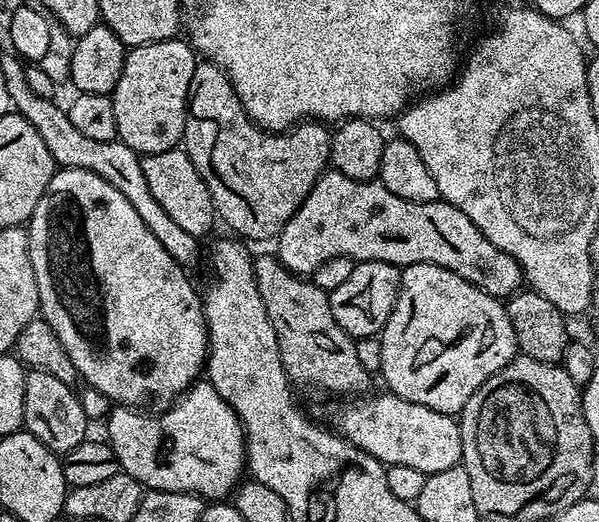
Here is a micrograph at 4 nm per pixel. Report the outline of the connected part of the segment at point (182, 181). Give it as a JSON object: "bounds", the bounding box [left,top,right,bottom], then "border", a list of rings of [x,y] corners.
{"bounds":[141,149,218,237],"border":[[[173,149],[145,155],[141,158],[142,173],[146,175],[146,181],[150,183],[150,193],[154,193],[154,198],[166,213],[170,213],[170,218],[177,223],[181,229],[186,229],[186,233],[197,237],[204,237],[204,234],[212,227],[212,222],[217,222],[218,216],[216,206],[212,203],[210,189],[206,181],[194,169],[194,161],[183,149]]]}

